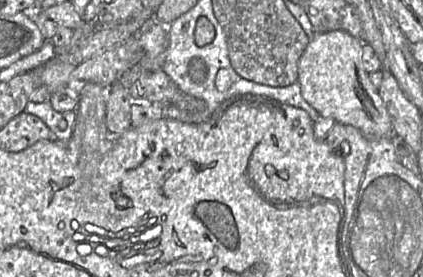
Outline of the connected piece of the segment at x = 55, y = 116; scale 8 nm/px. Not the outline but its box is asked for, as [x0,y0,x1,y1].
[26,101,76,142]

